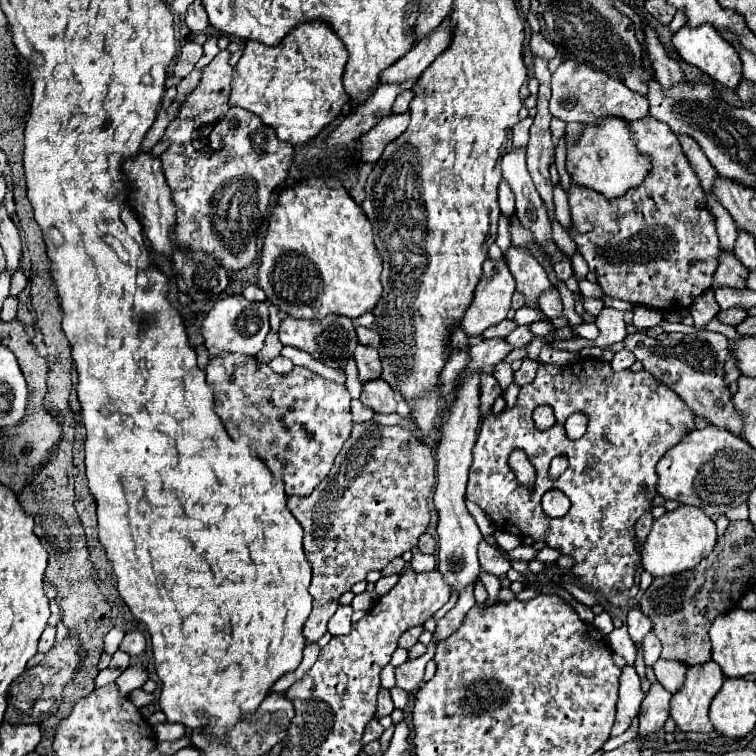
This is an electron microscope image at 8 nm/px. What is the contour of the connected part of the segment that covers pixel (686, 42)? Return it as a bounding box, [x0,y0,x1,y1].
[672,25,742,89]

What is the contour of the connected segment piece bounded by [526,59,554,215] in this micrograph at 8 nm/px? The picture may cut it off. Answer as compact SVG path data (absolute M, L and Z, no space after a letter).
M534 59L534 77L540 83L538 91L538 103L536 103L536 117L530 127L530 141L526 145L526 157L528 157L528 171L532 175L532 181L542 195L542 201L548 209L548 215L554 215L554 203L552 203L552 181L550 181L550 159L554 155L554 143L550 133L550 71L548 63L542 59Z

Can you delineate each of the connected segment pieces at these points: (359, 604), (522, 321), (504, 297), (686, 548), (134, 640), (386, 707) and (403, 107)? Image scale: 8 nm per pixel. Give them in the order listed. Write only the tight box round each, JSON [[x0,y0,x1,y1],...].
[[352,591,378,611],[514,307,540,325],[460,259,514,335],[642,505,718,577],[120,631,146,655],[376,689,394,717],[392,91,412,113]]

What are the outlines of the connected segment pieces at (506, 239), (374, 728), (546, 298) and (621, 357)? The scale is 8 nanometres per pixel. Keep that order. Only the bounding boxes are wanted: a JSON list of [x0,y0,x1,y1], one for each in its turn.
[[496,217,510,255],[362,717,384,745],[540,287,564,319],[612,349,636,371]]

